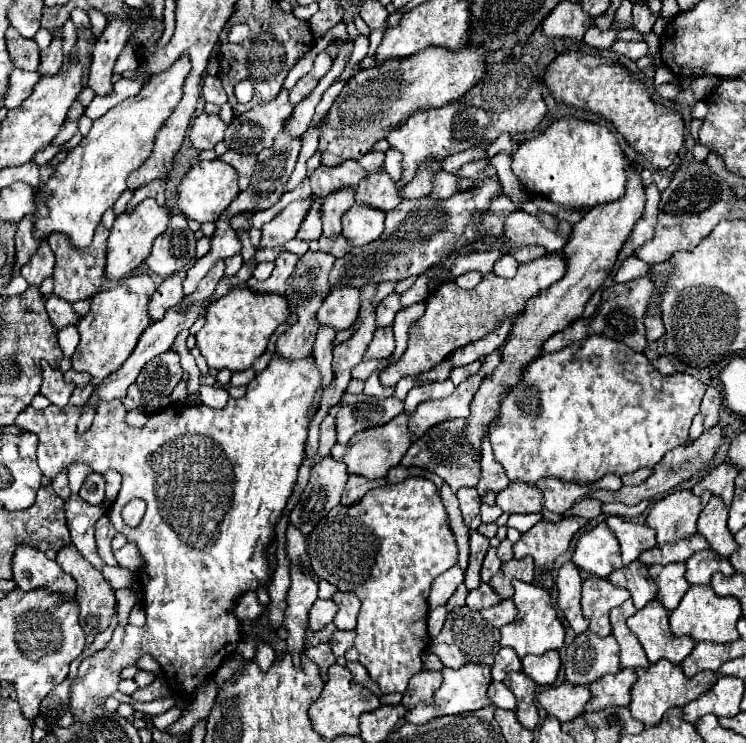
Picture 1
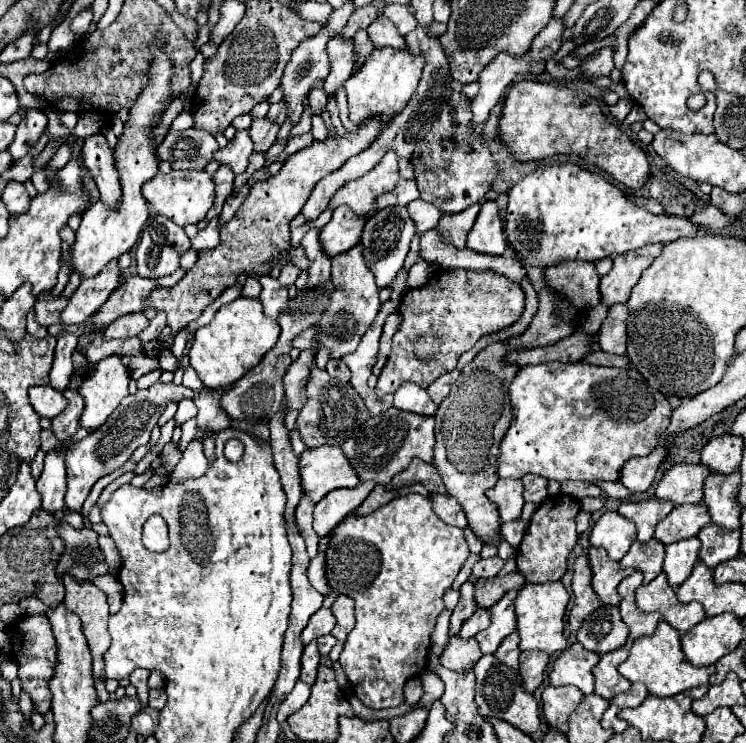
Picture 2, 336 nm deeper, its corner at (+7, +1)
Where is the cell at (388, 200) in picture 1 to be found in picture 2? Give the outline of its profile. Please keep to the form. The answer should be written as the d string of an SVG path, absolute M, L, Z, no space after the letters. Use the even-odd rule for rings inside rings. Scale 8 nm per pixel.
M338 206L332 214L332 220L320 230L320 242L324 246L324 252L336 256L350 250L354 244L360 242L364 224L366 218L358 216L348 206Z

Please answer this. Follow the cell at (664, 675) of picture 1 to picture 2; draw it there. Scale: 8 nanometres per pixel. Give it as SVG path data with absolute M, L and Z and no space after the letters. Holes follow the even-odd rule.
M660 622L660 626L656 628L656 636L642 638L642 640L634 642L634 646L630 648L628 660L618 666L618 672L624 678L628 678L630 682L644 684L648 694L658 696L658 698L666 698L666 696L676 696L676 694L690 690L690 688L710 686L710 676L716 670L714 670L714 666L694 668L686 660L682 648L680 648L680 634L676 630L672 630L672 626L668 626L666 622Z

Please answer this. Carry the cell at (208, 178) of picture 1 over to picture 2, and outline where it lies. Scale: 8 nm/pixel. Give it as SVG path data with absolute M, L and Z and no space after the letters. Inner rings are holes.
M172 170L168 174L156 174L156 178L142 186L142 194L156 214L170 218L178 226L198 224L204 220L216 198L214 180L206 170Z

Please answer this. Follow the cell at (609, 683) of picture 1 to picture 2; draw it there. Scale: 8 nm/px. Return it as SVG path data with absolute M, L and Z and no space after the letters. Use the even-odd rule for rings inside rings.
M628 640L620 650L614 650L614 652L608 652L606 656L600 658L600 662L594 666L592 674L596 678L596 694L606 698L608 702L618 696L618 694L624 694L628 688L630 688L630 682L618 674L618 664L622 664L628 654L630 654L630 648L632 648L632 640Z

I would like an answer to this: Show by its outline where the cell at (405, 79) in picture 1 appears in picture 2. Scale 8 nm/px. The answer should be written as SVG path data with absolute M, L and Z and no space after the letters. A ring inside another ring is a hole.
M380 118L364 120L356 132L346 132L344 136L334 134L324 142L314 140L308 148L286 158L286 164L278 172L278 176L270 176L264 182L256 182L246 196L244 204L236 212L236 216L220 228L220 244L214 250L198 252L198 262L186 272L186 276L172 288L156 288L148 296L148 306L156 310L164 310L168 314L168 326L176 334L188 322L200 318L204 308L212 304L226 288L234 286L242 272L270 272L270 260L280 250L288 248L290 230L288 224L294 216L300 214L304 202L308 200L316 182L320 182L330 172L338 170L348 158L360 154L378 138L386 124Z

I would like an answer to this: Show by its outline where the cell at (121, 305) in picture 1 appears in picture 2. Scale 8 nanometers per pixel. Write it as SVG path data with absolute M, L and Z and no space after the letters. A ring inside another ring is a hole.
M112 354L94 364L82 380L78 392L86 402L80 424L86 428L102 426L128 394L130 374L118 354Z

